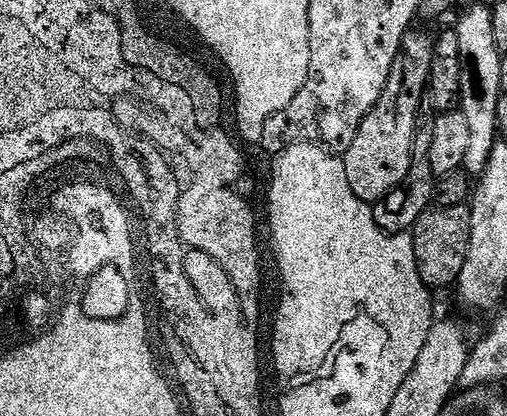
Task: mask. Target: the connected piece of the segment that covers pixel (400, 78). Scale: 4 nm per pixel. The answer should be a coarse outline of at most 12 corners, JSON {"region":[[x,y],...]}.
{"region":[[407,31],[344,154],[379,201],[408,175],[435,38]]}

